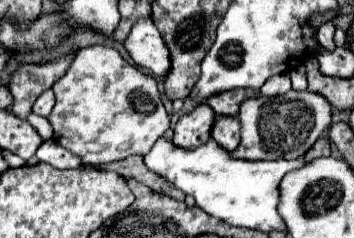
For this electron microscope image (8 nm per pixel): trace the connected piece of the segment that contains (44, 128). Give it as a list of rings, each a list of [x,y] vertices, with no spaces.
[[[30,114],[26,120],[28,120],[28,122],[32,124],[32,128],[42,136],[42,140],[50,140],[50,138],[52,138],[52,126],[50,126],[50,122],[48,122],[46,118],[40,118],[40,116],[36,116],[36,114]]]

